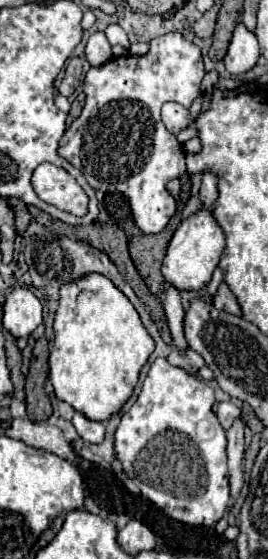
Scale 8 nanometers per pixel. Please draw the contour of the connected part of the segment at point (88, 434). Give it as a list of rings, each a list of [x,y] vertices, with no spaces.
[[[74,412],[74,428],[82,436],[84,442],[100,444],[104,440],[104,422],[96,422],[86,418],[82,412]]]

